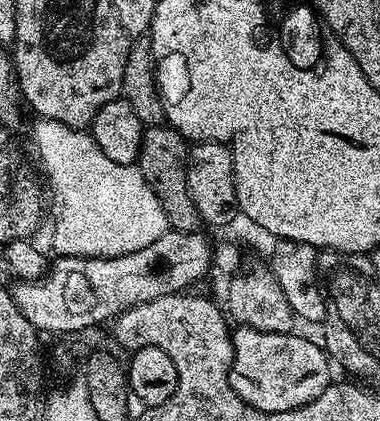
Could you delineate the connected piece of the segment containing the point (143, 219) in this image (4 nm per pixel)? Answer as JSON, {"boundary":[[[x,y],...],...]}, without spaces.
{"boundary":[[[44,118],[34,121],[33,144],[49,174],[49,182],[53,186],[53,200],[57,203],[57,221],[53,224],[53,248],[57,256],[86,256],[109,260],[113,256],[143,250],[143,246],[151,246],[155,238],[170,231],[167,218],[163,214],[163,206],[159,206],[159,198],[155,198],[151,186],[147,186],[140,168],[111,162],[111,158],[107,158],[107,154],[99,150],[88,131],[63,126],[63,122]]]}

